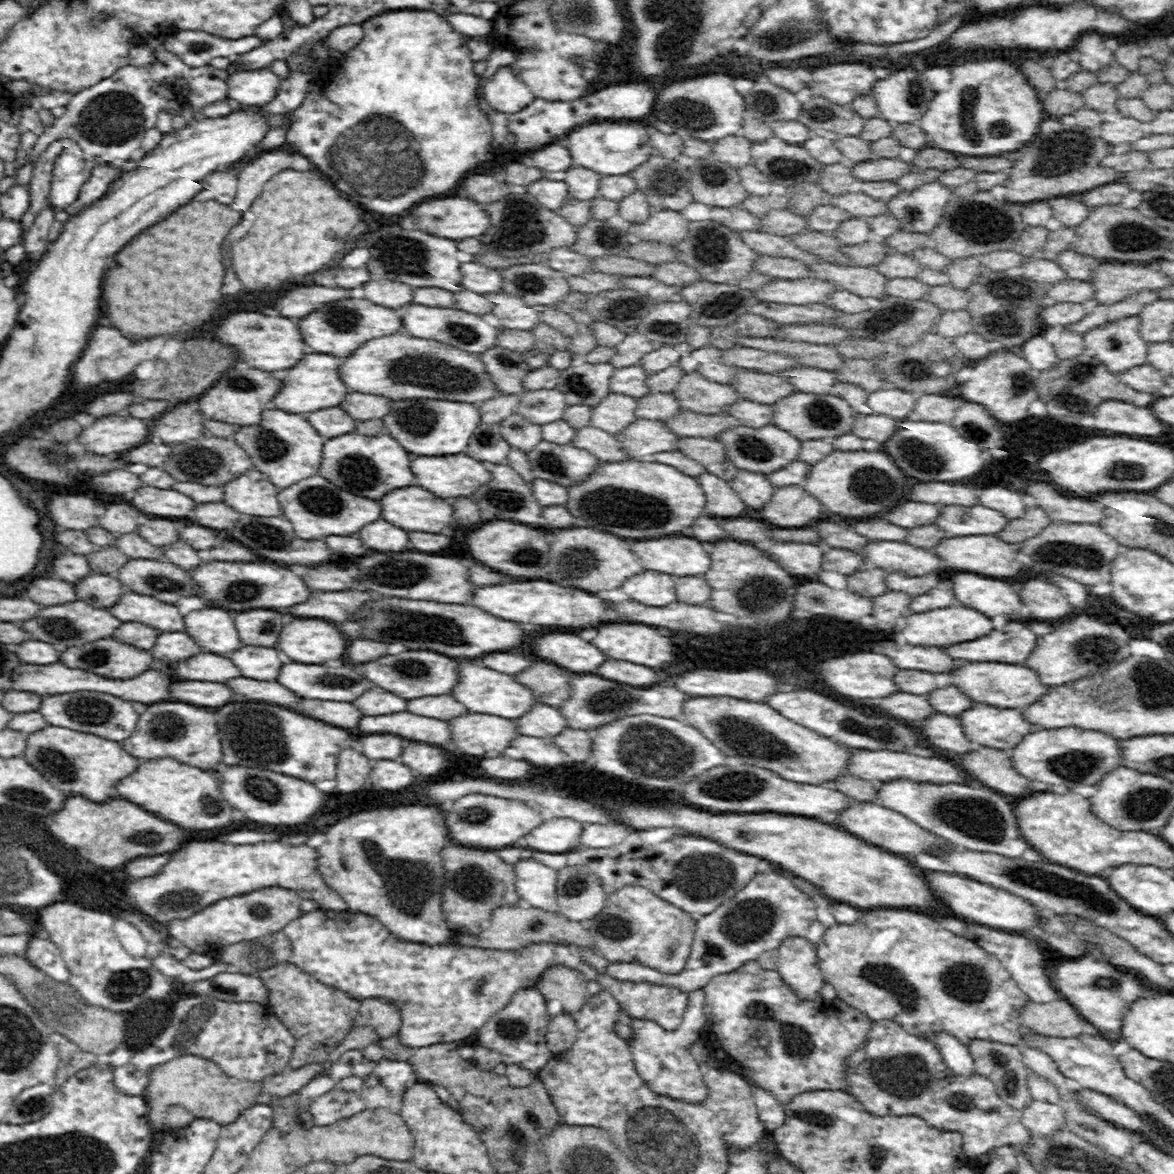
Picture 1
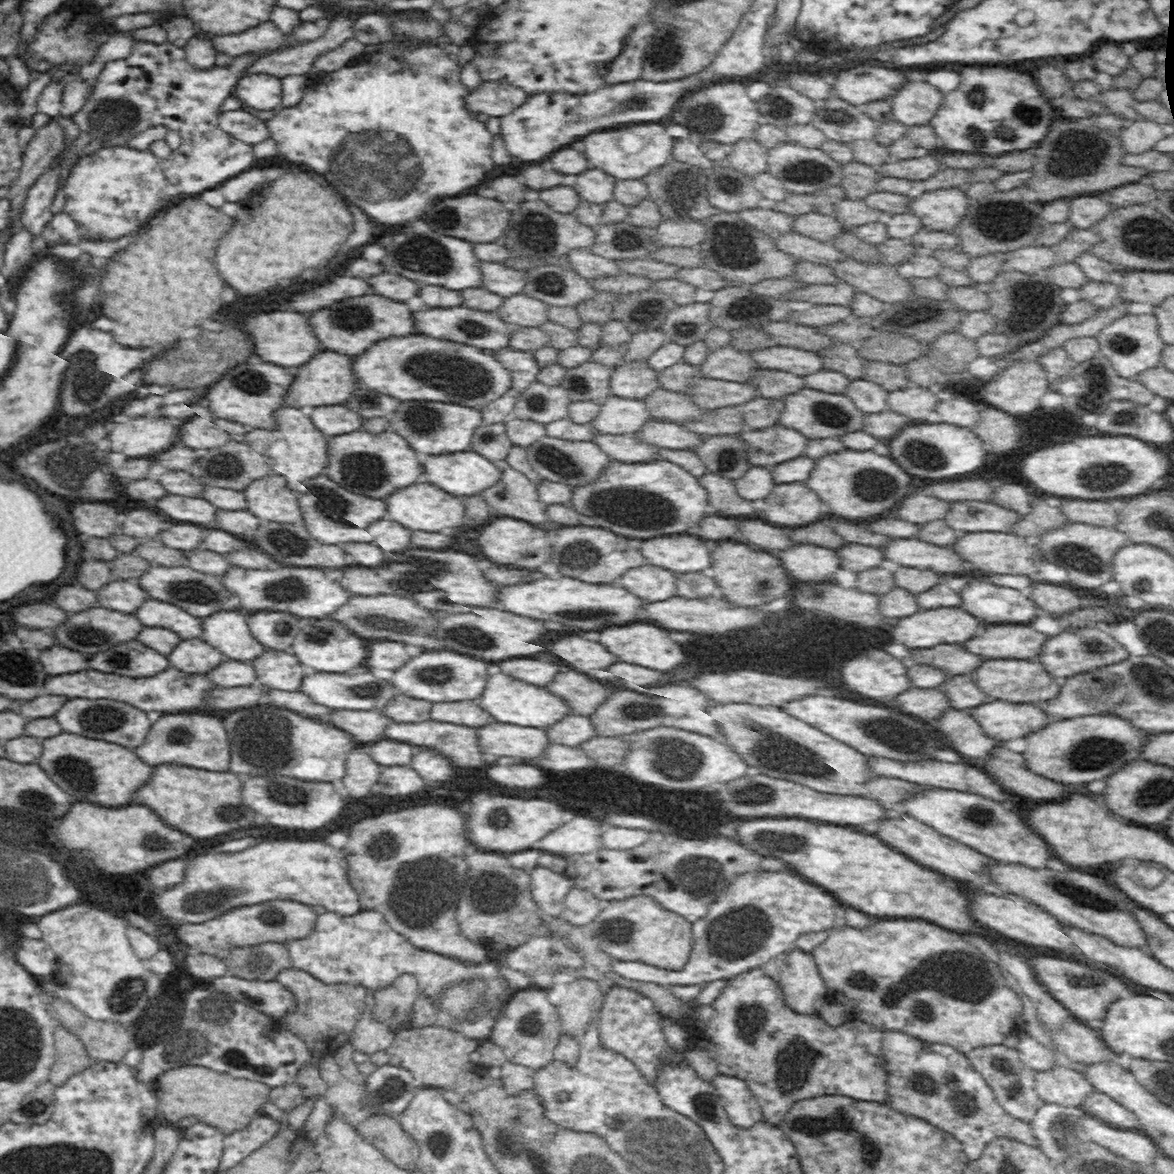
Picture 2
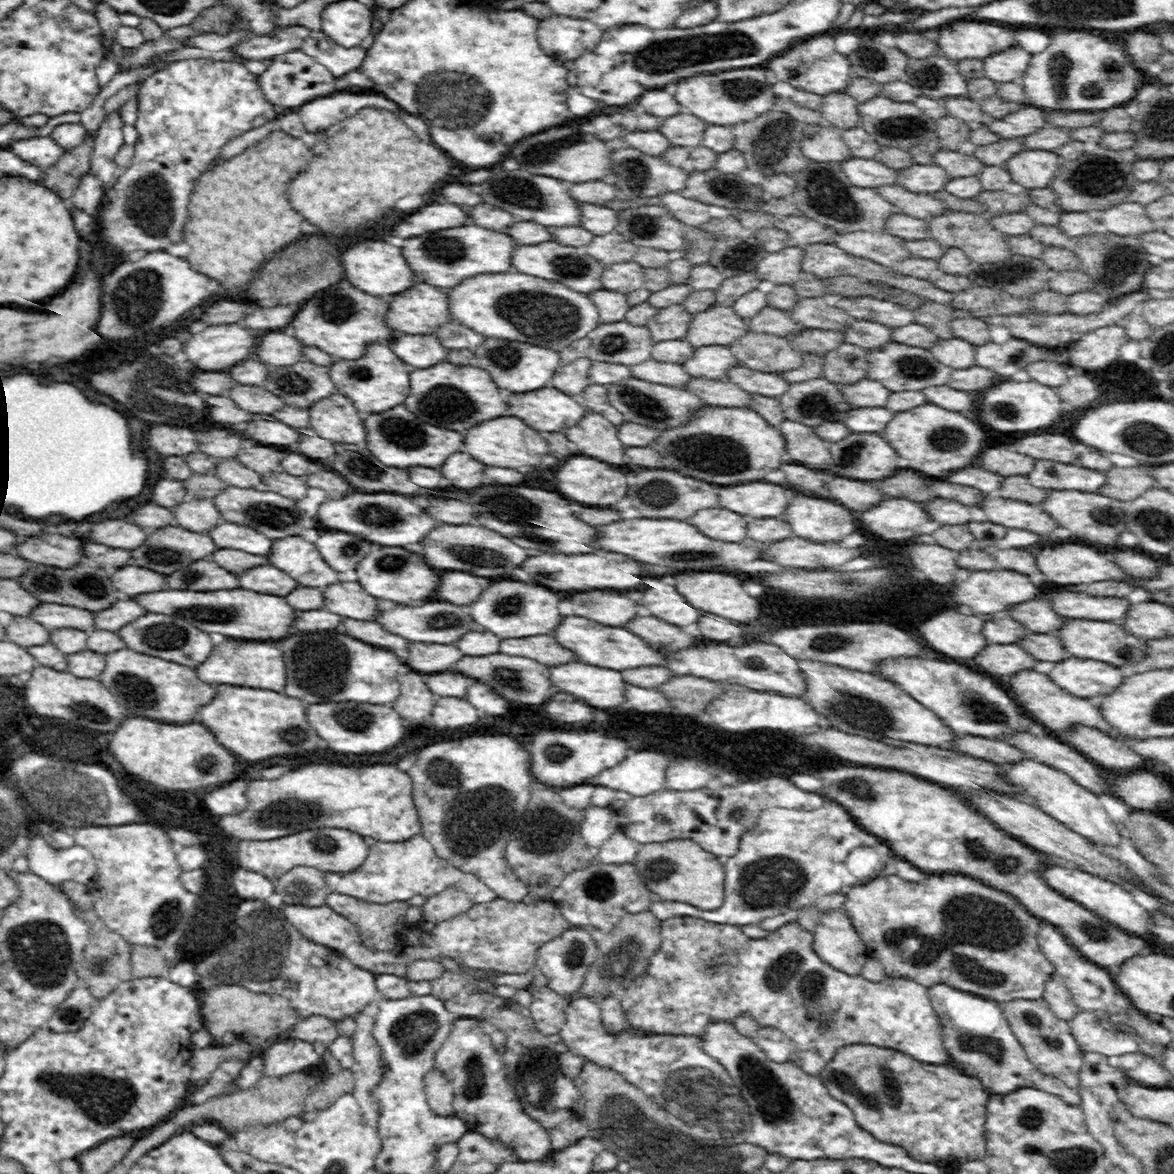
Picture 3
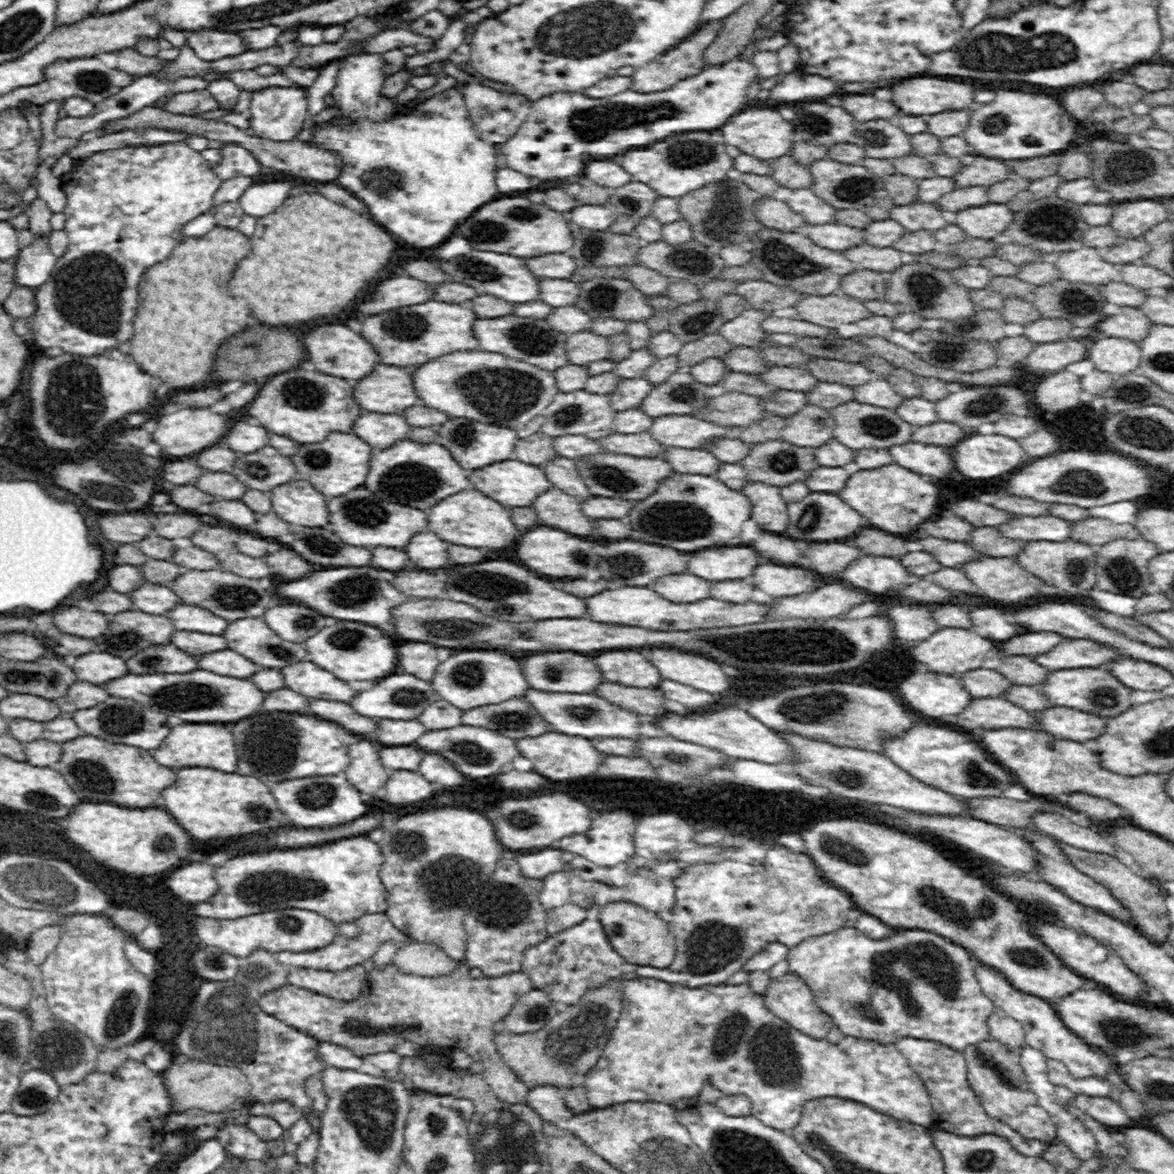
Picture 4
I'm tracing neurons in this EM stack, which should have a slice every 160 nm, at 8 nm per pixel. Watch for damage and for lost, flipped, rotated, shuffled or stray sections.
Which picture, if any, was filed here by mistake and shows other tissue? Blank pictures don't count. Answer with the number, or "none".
none

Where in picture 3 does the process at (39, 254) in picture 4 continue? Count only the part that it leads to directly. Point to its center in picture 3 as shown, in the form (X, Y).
(111, 135)

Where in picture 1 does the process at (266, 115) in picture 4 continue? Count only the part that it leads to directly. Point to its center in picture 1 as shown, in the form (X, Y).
(253, 88)

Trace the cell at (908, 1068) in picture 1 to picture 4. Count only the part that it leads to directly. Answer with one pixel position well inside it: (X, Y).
(944, 1071)

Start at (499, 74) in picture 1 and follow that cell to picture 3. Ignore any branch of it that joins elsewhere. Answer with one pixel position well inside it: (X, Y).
(565, 39)

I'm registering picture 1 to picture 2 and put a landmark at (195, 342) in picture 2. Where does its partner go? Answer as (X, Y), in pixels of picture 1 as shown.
(208, 348)

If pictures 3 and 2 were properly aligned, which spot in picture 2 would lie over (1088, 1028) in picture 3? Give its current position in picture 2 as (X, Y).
(1054, 1072)

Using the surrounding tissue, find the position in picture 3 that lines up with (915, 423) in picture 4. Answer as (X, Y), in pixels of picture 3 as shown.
(972, 371)

